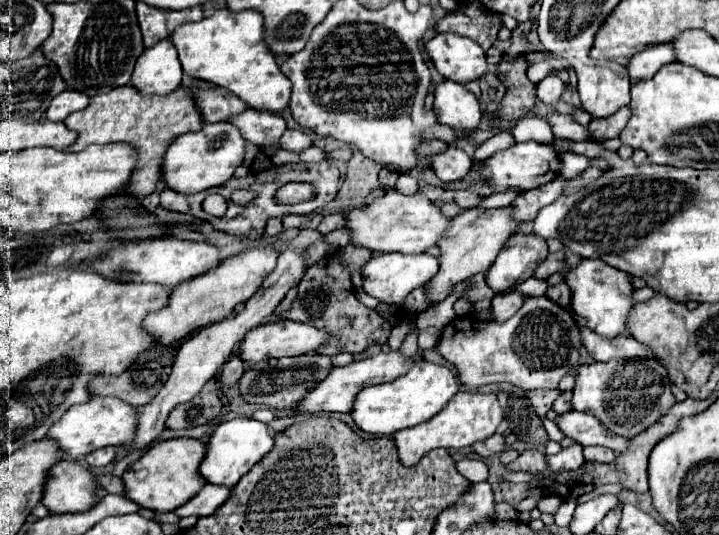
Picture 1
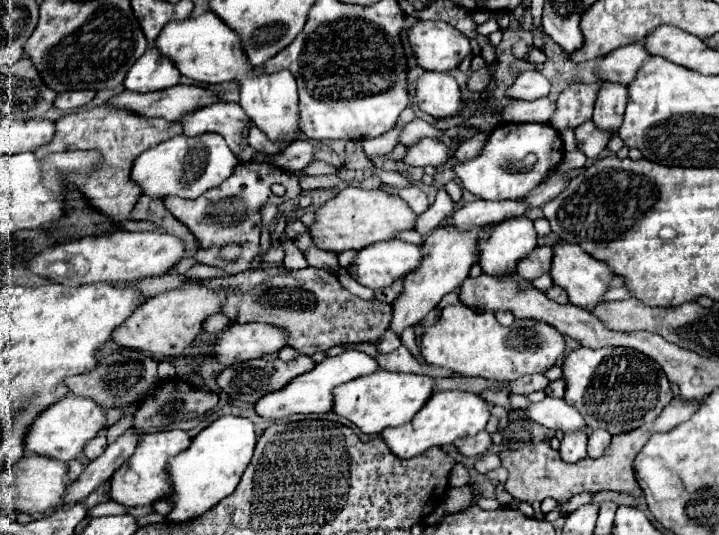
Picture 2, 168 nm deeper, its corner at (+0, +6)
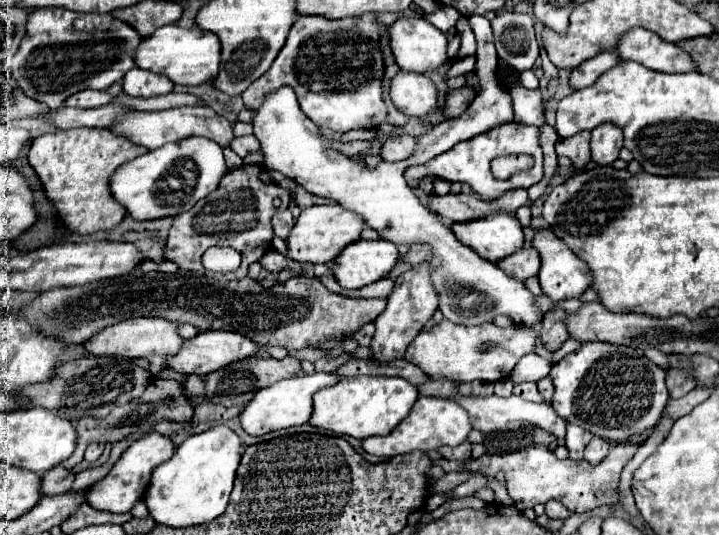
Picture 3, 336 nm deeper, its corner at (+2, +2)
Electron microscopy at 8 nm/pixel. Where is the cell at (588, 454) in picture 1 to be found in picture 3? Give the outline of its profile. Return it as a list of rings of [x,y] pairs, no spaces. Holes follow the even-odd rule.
[[[594,438],[586,450],[584,450],[584,458],[588,464],[598,464],[602,458],[608,456],[608,450],[610,450],[610,442],[608,440],[602,440],[602,438]]]

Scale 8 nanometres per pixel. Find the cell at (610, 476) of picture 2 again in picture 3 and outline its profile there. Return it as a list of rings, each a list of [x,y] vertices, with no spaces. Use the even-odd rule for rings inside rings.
[[[612,444],[610,454],[600,464],[592,466],[586,460],[574,462],[574,460],[558,460],[554,452],[550,452],[546,446],[530,446],[518,452],[502,454],[502,456],[488,456],[484,454],[478,460],[468,460],[462,464],[460,472],[480,472],[486,474],[486,464],[490,466],[490,458],[494,460],[496,470],[504,472],[504,482],[510,498],[524,508],[532,508],[536,504],[546,504],[548,500],[560,500],[570,512],[590,512],[604,504],[618,504],[618,482],[620,472],[626,466],[626,462],[634,456],[638,450],[636,444]]]

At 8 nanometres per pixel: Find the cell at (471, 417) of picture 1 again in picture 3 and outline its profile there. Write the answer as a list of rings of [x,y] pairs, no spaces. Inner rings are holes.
[[[420,396],[414,402],[414,410],[410,410],[410,416],[406,422],[398,424],[398,428],[386,436],[372,436],[362,440],[362,448],[368,454],[380,456],[380,458],[392,458],[398,454],[408,454],[412,450],[438,450],[440,446],[458,446],[462,444],[472,430],[470,418],[456,402],[446,398],[430,398]]]

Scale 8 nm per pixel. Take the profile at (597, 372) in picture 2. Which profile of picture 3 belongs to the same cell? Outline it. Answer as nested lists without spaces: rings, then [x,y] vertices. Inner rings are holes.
[[[586,342],[552,366],[550,380],[554,384],[554,396],[550,404],[558,412],[558,416],[562,416],[566,422],[572,422],[588,432],[594,432],[594,436],[600,436],[604,440],[618,442],[644,430],[652,430],[658,424],[662,410],[668,402],[668,390],[664,378],[666,372],[660,366],[652,364],[642,352],[634,348],[614,346],[608,342]]]

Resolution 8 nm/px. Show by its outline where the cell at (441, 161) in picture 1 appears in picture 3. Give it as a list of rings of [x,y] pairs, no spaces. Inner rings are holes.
[[[390,134],[390,136],[386,136],[378,156],[386,162],[400,162],[400,160],[406,160],[408,156],[412,156],[414,146],[416,146],[416,138],[406,136],[406,134]]]

